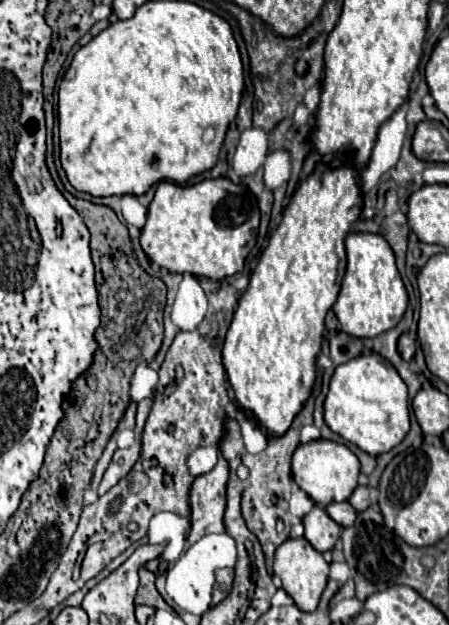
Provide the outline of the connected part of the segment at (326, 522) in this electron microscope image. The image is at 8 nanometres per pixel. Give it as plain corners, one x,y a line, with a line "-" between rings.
313,506
309,514
303,516
303,526
305,526
305,540
319,552
327,552
335,546
341,534
341,526
335,524
321,506

